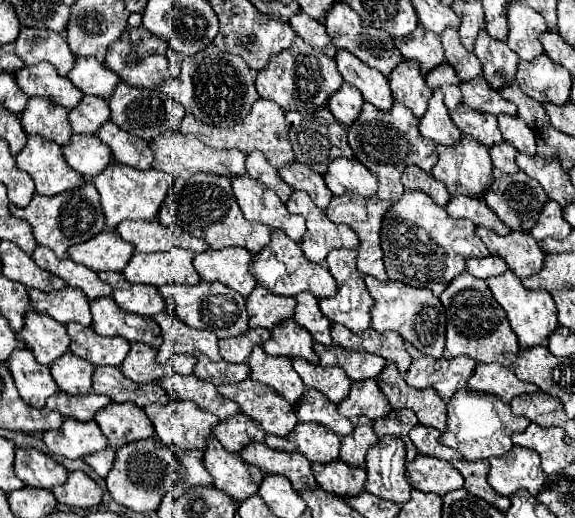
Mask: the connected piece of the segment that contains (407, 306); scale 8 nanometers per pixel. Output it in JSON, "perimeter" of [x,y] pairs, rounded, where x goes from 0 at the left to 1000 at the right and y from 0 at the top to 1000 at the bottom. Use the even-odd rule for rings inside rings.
{"perimeter":[[[637,531],[633,542],[650,577],[650,593],[643,600],[643,612],[647,612],[643,627],[654,639],[692,639],[703,651],[703,658],[717,662],[727,678],[751,689],[769,689],[772,647],[776,647],[776,608],[765,577],[751,562],[723,558],[696,542],[661,542],[643,531]]]}

